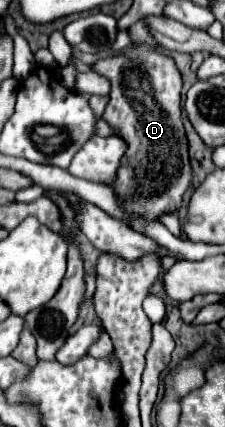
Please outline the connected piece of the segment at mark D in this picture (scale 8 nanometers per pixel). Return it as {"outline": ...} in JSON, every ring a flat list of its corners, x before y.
{"outline":[[132,46,116,56,94,62,90,68,110,82,110,102,108,112,104,110,104,120,128,142,128,152,118,170,116,196,126,212,144,218,176,212,192,174,180,110,182,80,174,60,152,50,152,46]]}

